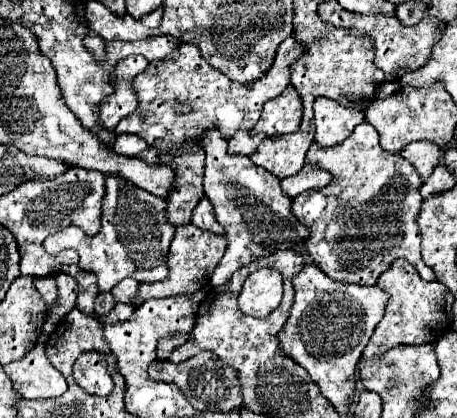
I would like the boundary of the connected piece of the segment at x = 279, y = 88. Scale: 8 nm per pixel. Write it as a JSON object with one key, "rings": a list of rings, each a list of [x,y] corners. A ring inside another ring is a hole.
{"rings":[[[289,36],[279,44],[271,70],[253,84],[237,84],[209,66],[195,44],[179,44],[167,58],[149,62],[149,66],[133,78],[137,92],[137,110],[117,124],[115,134],[137,134],[149,146],[159,150],[175,150],[183,144],[199,144],[207,128],[219,128],[223,138],[233,138],[239,130],[251,130],[261,118],[263,104],[277,98],[289,86],[289,64],[303,56],[303,48]]]}

